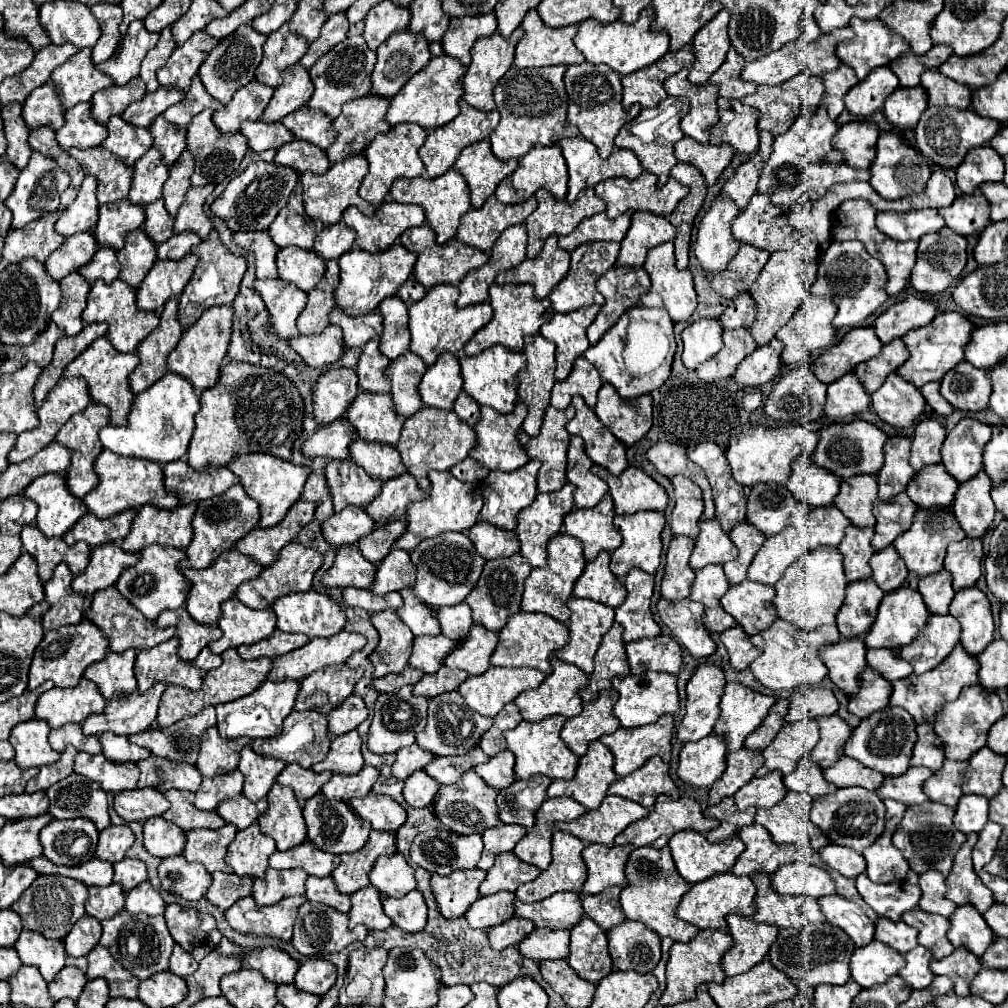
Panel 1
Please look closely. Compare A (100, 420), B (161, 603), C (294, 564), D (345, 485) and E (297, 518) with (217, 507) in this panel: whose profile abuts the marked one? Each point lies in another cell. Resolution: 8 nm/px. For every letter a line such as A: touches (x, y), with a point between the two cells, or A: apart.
A: apart
B: touches (181, 560)
C: apart
D: apart
E: touches (243, 536)

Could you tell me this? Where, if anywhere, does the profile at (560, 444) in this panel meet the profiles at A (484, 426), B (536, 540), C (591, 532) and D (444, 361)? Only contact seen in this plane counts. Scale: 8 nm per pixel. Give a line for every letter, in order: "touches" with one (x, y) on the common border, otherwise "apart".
A: touches (526, 453)
B: touches (555, 490)
C: apart
D: apart

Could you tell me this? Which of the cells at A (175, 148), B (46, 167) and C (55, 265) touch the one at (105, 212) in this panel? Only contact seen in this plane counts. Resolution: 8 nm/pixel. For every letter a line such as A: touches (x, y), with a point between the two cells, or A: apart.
A: apart
B: apart
C: touches (95, 239)

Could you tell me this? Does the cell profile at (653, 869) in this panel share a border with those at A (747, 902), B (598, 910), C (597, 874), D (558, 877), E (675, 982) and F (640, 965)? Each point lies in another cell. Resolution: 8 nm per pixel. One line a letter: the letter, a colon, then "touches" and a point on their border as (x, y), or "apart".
A: touches (684, 919)
B: touches (620, 905)
C: touches (624, 869)
D: apart
E: touches (686, 941)
F: touches (645, 926)

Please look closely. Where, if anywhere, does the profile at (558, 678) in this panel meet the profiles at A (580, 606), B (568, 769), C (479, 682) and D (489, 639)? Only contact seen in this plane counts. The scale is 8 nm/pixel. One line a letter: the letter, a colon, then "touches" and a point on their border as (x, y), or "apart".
A: touches (571, 663)
B: touches (545, 717)
C: touches (529, 688)
D: apart

